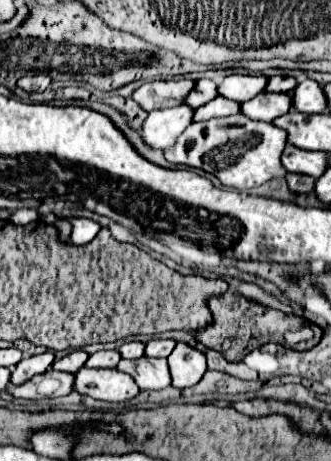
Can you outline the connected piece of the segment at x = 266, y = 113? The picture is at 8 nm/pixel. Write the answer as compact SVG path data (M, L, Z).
M261 93L245 103L241 103L241 113L249 119L273 121L285 115L293 107L293 99L289 93Z

